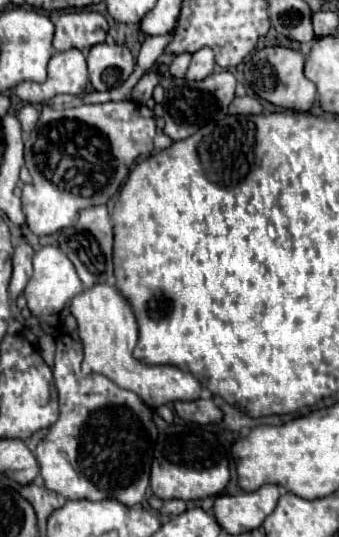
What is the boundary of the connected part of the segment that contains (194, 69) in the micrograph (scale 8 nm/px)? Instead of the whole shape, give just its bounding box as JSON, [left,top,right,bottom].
[184,46,214,80]

